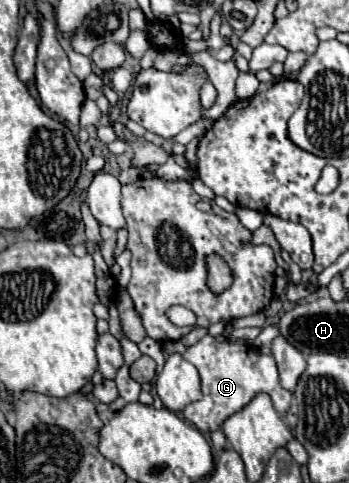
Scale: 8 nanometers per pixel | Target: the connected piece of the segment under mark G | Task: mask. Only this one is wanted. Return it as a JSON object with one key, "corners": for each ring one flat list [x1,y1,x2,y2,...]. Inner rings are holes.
{"corners":[[208,333,198,343,194,343,192,347,186,349,184,359,190,361,198,369,200,381,202,381,202,399,190,403,184,409,184,417,200,431,220,429,220,425,224,423,226,417,240,411,260,391,264,391,272,397,272,403,280,415,284,415,290,407,292,393,280,385,280,375,278,375,274,357,260,353,252,345,234,343,226,337,216,339]]}

